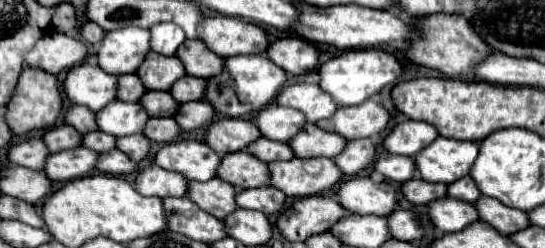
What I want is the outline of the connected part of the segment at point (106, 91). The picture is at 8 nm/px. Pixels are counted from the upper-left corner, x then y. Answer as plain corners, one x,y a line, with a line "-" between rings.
81,63
69,69
63,83
67,97
75,105
85,105
89,109
103,109
111,101
117,101
117,77
99,69
99,65

